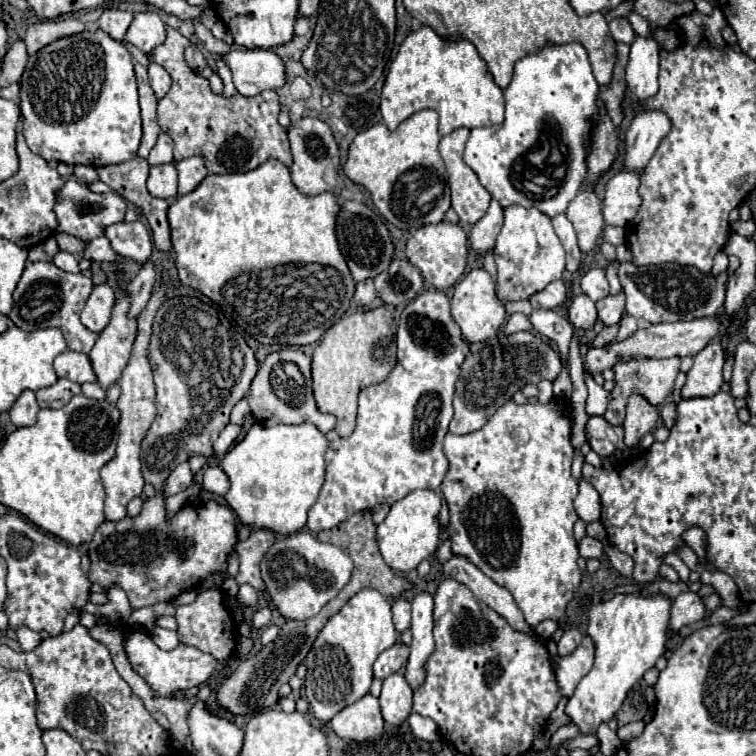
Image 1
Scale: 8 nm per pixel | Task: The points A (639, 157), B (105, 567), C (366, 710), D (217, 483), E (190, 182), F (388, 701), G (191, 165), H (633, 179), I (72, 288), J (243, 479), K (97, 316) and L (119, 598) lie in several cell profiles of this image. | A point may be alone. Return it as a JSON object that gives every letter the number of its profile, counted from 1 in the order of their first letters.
{"A":1,"B":2,"C":3,"D":4,"E":5,"F":6,"G":5,"H":7,"I":8,"J":9,"K":10,"L":11}

